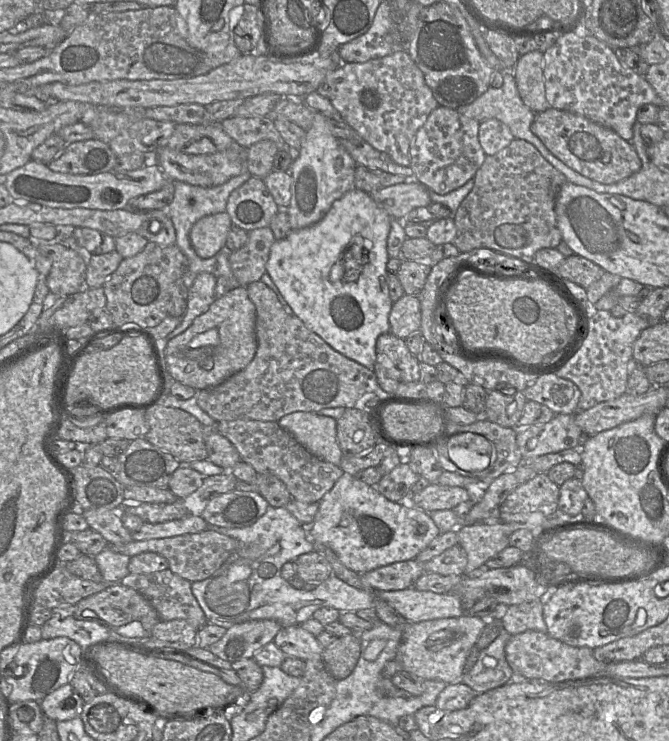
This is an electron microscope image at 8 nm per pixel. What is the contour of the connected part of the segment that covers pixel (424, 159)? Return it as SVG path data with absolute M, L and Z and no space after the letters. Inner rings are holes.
M443 106L434 109L411 141L409 166L414 178L440 195L473 179L486 157L478 139L479 126L480 122L458 113L456 109Z

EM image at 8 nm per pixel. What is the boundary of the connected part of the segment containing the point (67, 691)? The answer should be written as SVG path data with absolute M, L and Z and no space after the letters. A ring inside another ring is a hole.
M67 683L42 699L40 708L45 716L58 722L79 717L84 704L76 689Z

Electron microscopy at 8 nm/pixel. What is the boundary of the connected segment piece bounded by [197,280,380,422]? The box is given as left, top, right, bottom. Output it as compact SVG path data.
M261 280L250 283L248 296L256 307L257 351L250 364L220 385L197 391L197 404L216 422L251 419L278 422L283 416L297 412L318 412L325 408L363 408L359 404L365 394L380 392L376 374L358 362L333 349L319 335L309 330L296 315L288 315L275 292Z

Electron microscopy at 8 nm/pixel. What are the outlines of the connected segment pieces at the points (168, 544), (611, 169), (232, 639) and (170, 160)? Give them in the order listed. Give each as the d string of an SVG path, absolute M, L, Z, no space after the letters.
M211 529L202 532L184 534L179 536L150 539L144 541L132 540L124 545L111 545L111 550L125 554L129 557L142 552L155 552L164 556L169 563L169 569L178 576L190 581L204 580L213 575L236 549L238 542L224 534Z
M550 107L535 114L531 131L565 165L601 184L617 183L641 168L641 160L630 141L584 116Z
M271 619L249 620L234 624L224 636L208 647L214 655L233 663L252 658L262 646L273 641L281 624Z
M233 143L228 149L212 154L191 155L162 147L158 151L158 165L169 180L182 181L194 186L214 187L246 172L246 149Z

